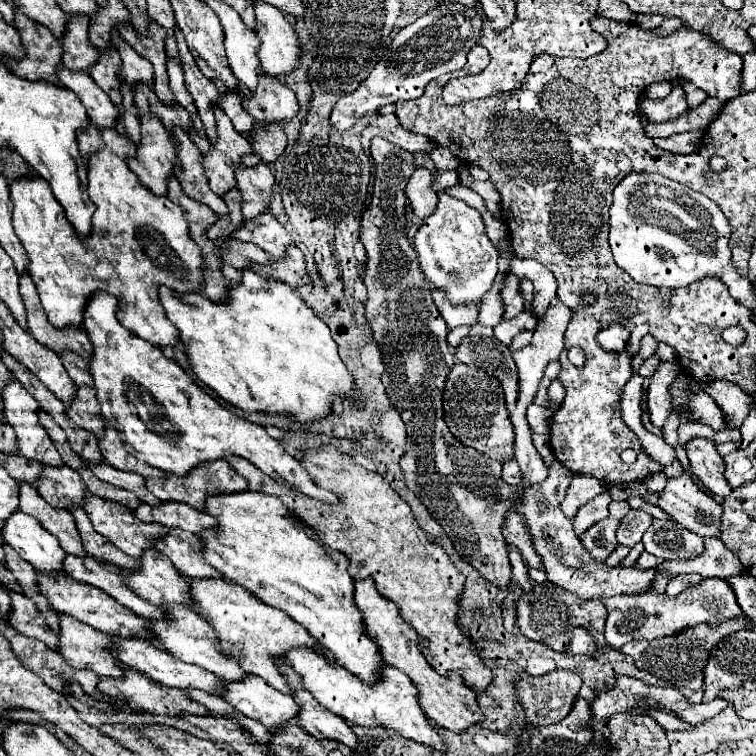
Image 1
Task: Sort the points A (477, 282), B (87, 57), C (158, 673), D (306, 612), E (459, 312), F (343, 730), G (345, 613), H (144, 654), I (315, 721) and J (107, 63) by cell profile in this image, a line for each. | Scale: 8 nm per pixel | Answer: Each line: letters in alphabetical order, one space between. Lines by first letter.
A
B
C H
D G
E
F I
J

